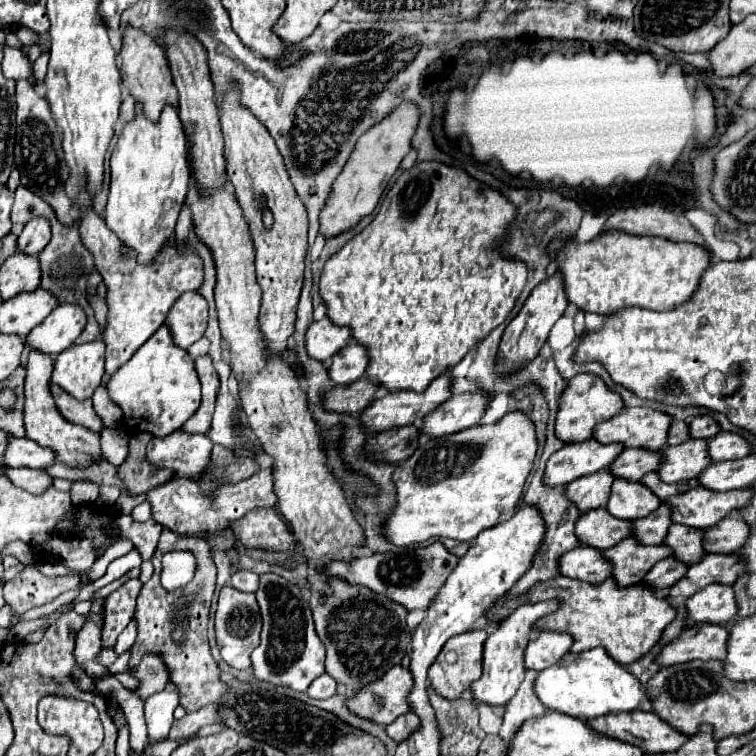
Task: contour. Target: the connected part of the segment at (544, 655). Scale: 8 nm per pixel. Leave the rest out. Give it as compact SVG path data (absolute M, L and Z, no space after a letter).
M541 632L533 640L529 640L525 648L525 654L523 654L525 668L539 672L553 666L557 660L561 660L561 656L565 656L571 644L573 644L573 638L569 634Z

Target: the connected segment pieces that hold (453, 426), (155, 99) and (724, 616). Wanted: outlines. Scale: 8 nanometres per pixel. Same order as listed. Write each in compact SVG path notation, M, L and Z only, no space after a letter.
M465 392L461 396L447 398L441 406L423 418L419 434L437 438L475 426L487 408L485 400L489 400L485 392Z
M127 28L119 58L121 58L123 86L131 92L135 102L141 102L143 114L151 122L159 120L161 110L165 106L175 106L175 108L179 106L179 96L177 96L177 88L175 88L173 78L171 78L165 50L161 46L157 46L153 40L149 40L149 36L143 36L143 32L137 32L137 28Z
M711 584L709 588L693 594L685 602L685 608L689 624L725 624L737 614L733 588L723 584Z

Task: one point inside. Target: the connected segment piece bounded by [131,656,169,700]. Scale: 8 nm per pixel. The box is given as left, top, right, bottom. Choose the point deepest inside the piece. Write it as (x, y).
(152, 673)

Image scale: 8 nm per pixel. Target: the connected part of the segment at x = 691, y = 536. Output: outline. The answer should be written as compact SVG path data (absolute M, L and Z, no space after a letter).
M671 524L663 544L673 550L675 560L683 564L693 564L705 556L701 552L701 532L703 530L687 528L681 524Z

